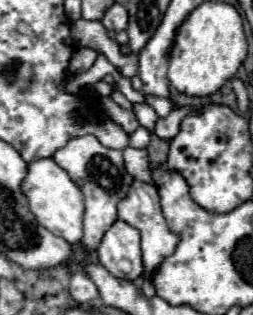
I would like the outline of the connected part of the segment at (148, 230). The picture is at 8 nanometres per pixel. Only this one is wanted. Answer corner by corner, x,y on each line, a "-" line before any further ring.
134,180
128,188
128,196
124,196
124,200
120,200
118,204
118,218
132,224
142,238
142,256
144,256
144,266
148,270
154,270
168,254
174,252
176,244
178,244
178,234
170,232
166,226
166,220
162,216
160,210
160,202
158,202
158,192
152,184

